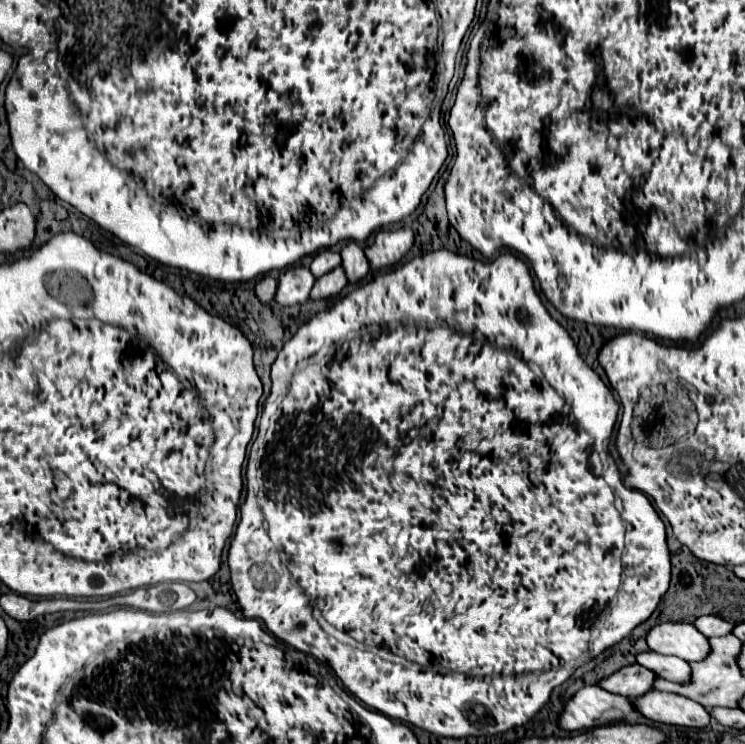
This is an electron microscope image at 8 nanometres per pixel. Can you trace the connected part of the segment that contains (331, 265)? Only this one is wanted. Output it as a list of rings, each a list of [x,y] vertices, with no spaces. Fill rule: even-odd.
[[[322,250],[322,252],[318,252],[318,254],[314,256],[310,268],[312,268],[312,274],[314,274],[316,278],[320,278],[322,274],[334,270],[336,266],[340,266],[340,254],[338,254],[336,250]]]

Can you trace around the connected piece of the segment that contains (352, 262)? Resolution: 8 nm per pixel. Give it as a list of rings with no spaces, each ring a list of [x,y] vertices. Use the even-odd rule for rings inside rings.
[[[348,242],[340,254],[342,254],[342,266],[350,282],[358,282],[370,272],[368,258],[364,256],[364,250],[356,242]]]

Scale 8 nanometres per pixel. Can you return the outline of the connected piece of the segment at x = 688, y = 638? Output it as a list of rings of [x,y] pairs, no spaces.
[[[664,622],[654,626],[646,636],[648,646],[658,654],[672,654],[686,662],[704,660],[710,652],[708,638],[704,638],[694,624],[686,622]]]

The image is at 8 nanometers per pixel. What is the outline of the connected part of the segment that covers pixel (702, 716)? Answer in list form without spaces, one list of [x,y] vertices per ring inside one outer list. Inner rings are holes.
[[[650,690],[642,698],[636,698],[634,706],[640,714],[672,726],[706,728],[712,724],[712,716],[708,716],[708,710],[702,704],[674,692]]]

